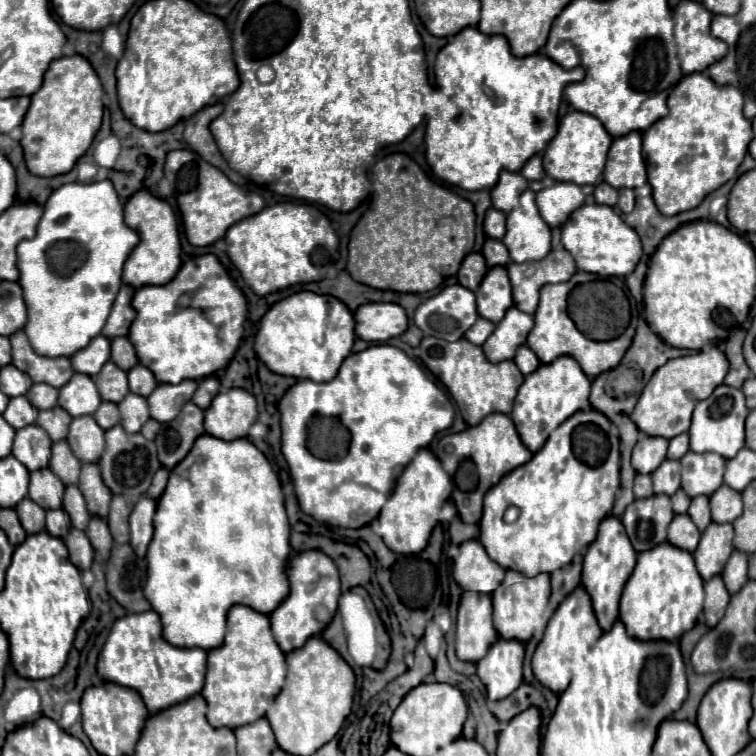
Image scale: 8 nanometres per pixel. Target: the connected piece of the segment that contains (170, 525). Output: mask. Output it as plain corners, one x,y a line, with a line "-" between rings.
208,434
200,436
188,456
170,472
164,500
162,496
158,500
154,536
146,554
148,580
144,596
162,618
164,640
180,648
212,650
212,646
224,642
224,618
234,604
270,614
288,596
286,564
290,554
284,494
266,456
248,438
224,442

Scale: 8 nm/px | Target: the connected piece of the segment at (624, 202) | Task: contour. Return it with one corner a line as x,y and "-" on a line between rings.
622,188
622,190
618,190
618,208
624,212
624,214
628,214
628,212
632,212
632,208
634,208
634,190
630,190
630,188

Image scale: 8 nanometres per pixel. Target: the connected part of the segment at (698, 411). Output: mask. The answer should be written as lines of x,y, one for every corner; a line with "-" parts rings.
720,384
706,400
698,400
698,404
694,408
692,426
688,430
690,450
696,454
716,452
726,460
734,458
736,452
740,448
744,448
744,420
746,420
746,416
748,416
748,408
744,404
742,390

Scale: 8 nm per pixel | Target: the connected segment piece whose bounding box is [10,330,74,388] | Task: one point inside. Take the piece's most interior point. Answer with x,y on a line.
55,371

